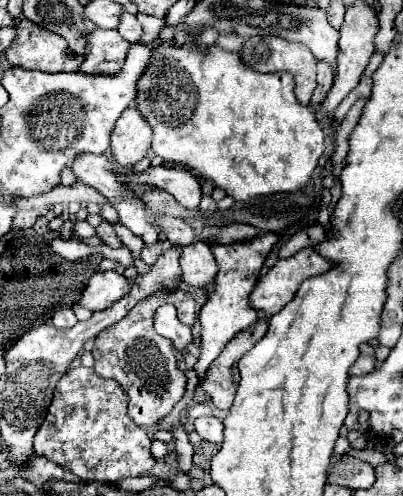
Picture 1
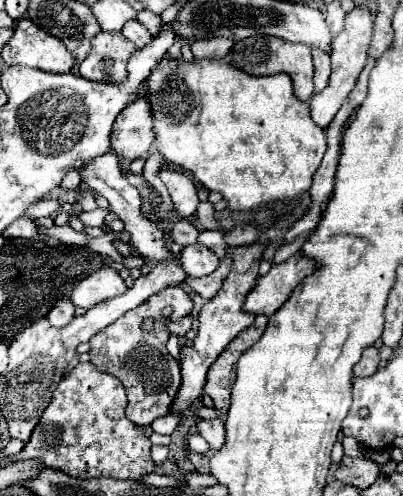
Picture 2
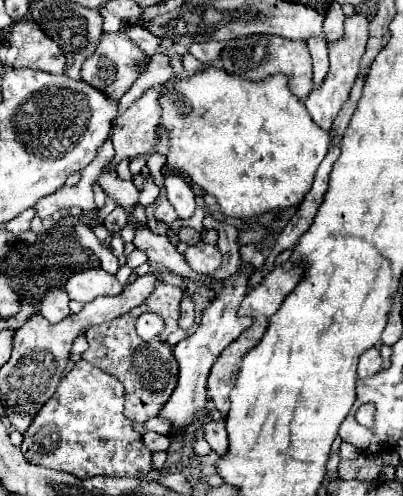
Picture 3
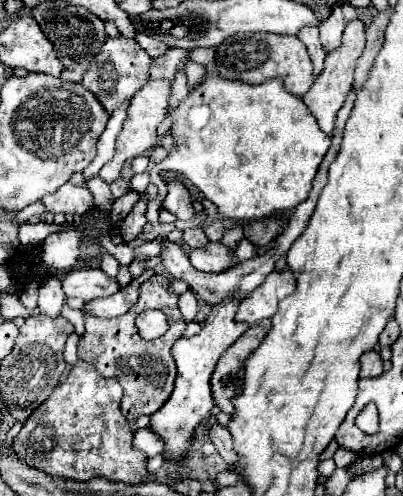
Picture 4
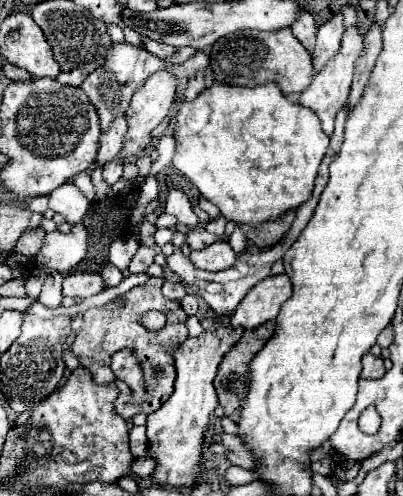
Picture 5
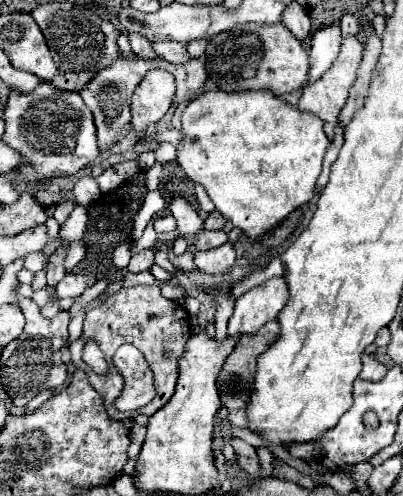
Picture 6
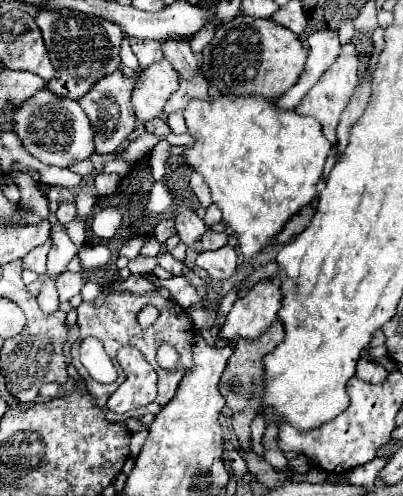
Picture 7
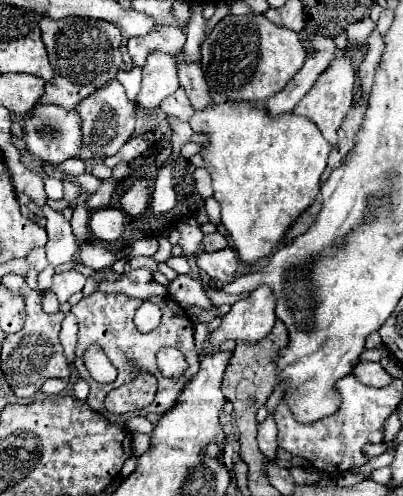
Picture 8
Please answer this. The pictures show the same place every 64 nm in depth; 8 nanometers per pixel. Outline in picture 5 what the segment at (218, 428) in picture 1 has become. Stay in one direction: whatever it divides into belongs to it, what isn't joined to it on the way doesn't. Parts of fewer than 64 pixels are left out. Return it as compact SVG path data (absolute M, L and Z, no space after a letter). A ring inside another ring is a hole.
M222 432L222 434L220 434L220 442L226 446L226 458L228 458L234 466L240 466L240 468L252 470L252 466L254 466L252 452L242 444L240 438L236 438L234 434Z

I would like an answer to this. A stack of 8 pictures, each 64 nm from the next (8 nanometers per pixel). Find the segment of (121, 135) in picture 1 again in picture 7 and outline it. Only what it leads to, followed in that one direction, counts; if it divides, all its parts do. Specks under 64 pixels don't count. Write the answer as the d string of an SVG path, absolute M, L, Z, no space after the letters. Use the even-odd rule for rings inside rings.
M160 60L144 68L132 92L134 114L140 122L154 120L162 114L170 94L178 90L178 76L168 60ZM96 174L96 178L94 178L94 186L100 196L112 194L118 188L118 182L120 182L118 174Z

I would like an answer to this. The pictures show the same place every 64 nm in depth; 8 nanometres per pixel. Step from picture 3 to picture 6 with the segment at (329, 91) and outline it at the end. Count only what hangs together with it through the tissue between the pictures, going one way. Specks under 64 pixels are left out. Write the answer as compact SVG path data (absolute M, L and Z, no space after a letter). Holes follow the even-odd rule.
M348 36L342 40L342 50L338 54L338 58L332 62L332 66L328 68L328 72L316 80L316 84L308 84L302 88L302 96L298 100L298 108L304 110L304 112L312 112L316 114L318 118L322 118L324 122L324 132L328 136L328 140L334 138L334 128L338 124L338 114L348 98L348 90L356 78L356 70L358 70L358 64L360 64L360 58L362 58L362 44L358 40L348 40Z

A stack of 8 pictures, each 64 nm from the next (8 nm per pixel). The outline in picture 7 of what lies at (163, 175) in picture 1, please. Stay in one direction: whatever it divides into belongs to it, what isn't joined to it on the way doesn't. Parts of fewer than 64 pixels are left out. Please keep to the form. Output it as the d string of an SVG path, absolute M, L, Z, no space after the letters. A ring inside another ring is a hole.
M176 208L176 230L178 230L178 236L180 240L186 244L186 246L192 246L200 240L200 236L208 230L204 220L190 208Z

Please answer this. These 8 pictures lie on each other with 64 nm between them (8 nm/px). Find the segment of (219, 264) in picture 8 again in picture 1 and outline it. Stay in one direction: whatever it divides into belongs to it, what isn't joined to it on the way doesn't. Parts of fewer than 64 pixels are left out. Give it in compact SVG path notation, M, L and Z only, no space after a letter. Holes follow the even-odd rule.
M206 242L184 246L180 256L180 280L190 288L204 288L216 278L216 260Z

